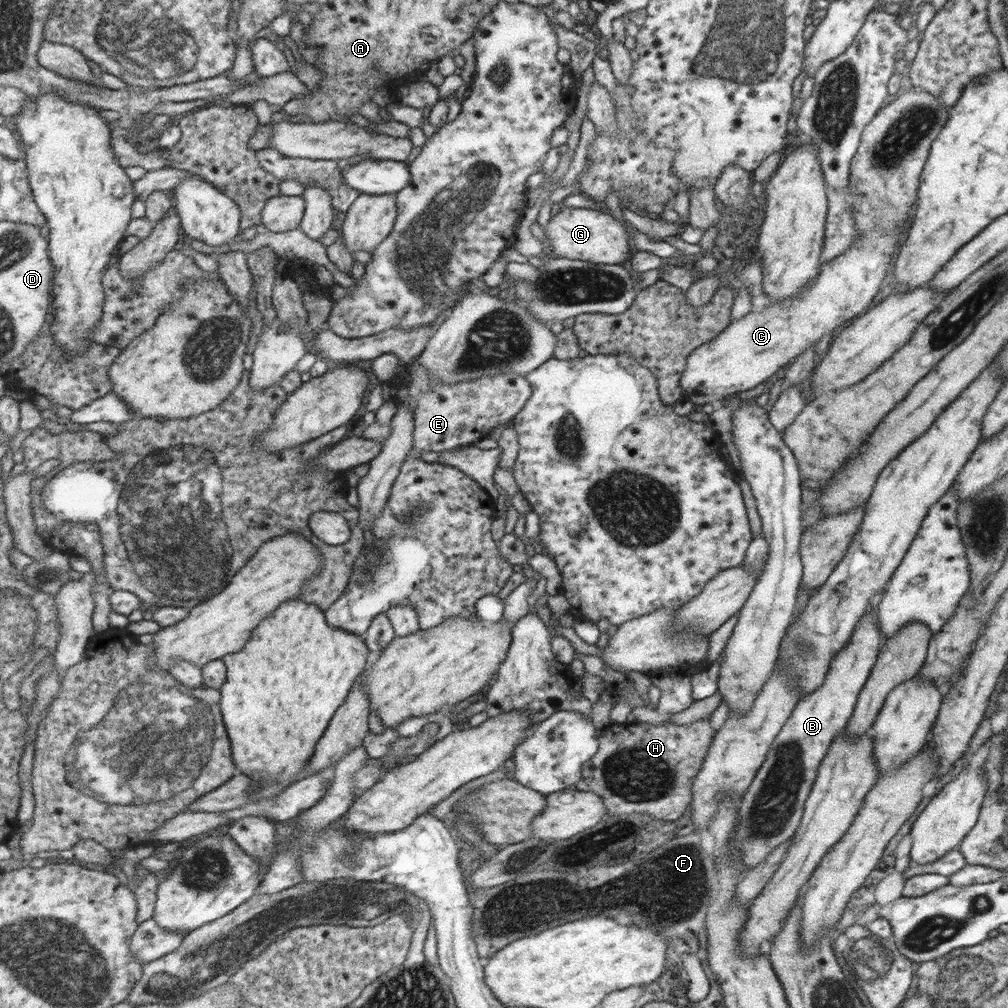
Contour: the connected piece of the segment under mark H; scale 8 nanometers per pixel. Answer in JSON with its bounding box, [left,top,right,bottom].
[573,718,713,820]

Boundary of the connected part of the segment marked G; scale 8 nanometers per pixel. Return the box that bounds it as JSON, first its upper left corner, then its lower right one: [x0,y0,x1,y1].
[544,208,629,264]

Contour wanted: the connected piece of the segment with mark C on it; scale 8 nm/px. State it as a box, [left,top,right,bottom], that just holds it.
[680,85,949,405]

